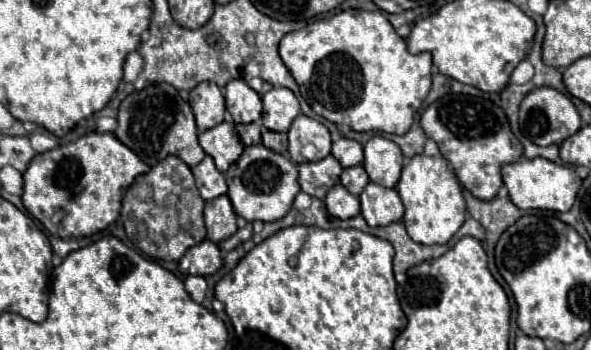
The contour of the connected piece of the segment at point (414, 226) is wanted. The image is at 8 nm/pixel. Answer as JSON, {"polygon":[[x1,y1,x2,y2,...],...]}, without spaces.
{"polygon":[[415,155,401,171,397,183,397,193,405,205,403,223,407,235,421,245,447,243,465,221,465,199,461,193,461,183,455,177,451,165,443,157]]}

